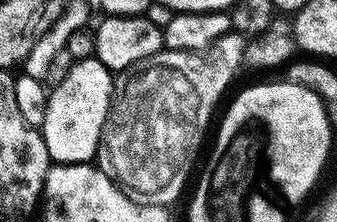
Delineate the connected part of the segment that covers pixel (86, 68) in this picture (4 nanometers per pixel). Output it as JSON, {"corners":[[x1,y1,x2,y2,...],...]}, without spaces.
{"corners":[[95,58,91,60,77,60,70,66,66,78,61,84,53,87,48,93,48,105,44,108,44,124,42,135,46,142,49,161,57,164,86,164,97,159,102,147,100,135,102,126,106,122,106,114,110,110,112,101,112,81,114,74,103,62]]}

